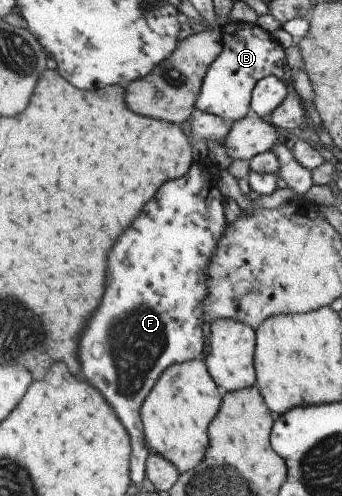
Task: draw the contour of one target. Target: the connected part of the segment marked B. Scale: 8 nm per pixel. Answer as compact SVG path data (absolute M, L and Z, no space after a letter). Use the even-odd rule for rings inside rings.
M228 20L220 31L222 51L204 74L194 111L214 114L231 126L248 113L251 91L256 82L266 76L281 78L282 66L286 62L284 48L272 34L256 24Z

